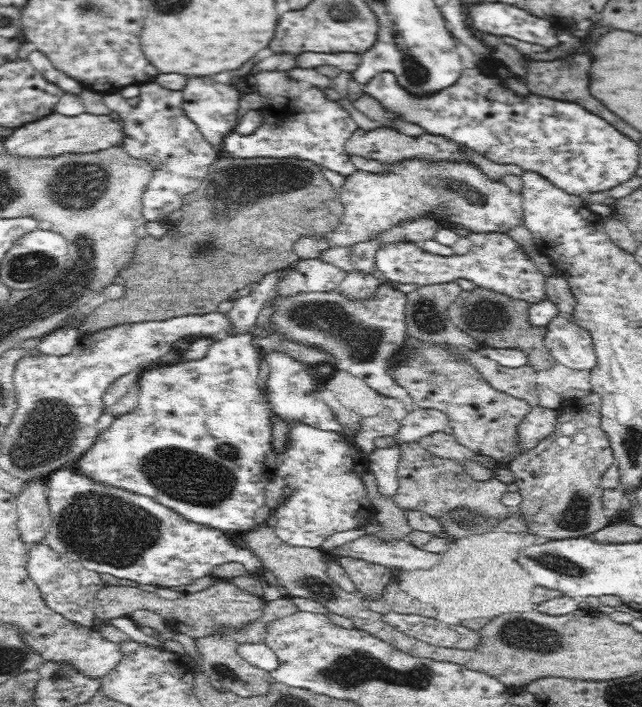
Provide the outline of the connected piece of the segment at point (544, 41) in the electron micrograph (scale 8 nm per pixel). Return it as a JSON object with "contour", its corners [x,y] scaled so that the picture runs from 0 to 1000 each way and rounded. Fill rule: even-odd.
{"contour":[[[766,1],[738,6],[732,11],[732,21],[738,37],[763,50],[843,62],[852,68],[872,59],[861,51],[866,37],[855,28],[791,4]]]}

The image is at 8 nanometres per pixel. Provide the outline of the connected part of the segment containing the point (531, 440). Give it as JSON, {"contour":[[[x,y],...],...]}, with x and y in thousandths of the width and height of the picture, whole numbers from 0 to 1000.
{"contour":[[[830,574],[810,603],[816,634],[832,631],[841,621],[850,621],[854,611],[864,604],[864,580]]]}

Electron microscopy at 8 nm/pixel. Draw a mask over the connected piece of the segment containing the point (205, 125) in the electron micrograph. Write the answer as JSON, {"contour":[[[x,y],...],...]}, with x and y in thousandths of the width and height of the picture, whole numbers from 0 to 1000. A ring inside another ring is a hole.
{"contour":[[[305,110],[287,127],[288,158],[301,168],[310,187],[340,212],[344,195],[364,185],[374,136],[358,122],[330,119],[321,110]]]}

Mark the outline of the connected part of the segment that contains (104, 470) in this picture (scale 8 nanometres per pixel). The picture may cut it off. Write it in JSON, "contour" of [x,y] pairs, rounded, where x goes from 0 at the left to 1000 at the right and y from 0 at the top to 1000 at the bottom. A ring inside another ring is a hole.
{"contour":[[[388,471],[355,475],[341,482],[330,482],[322,492],[322,499],[318,506],[312,509],[288,509],[268,519],[248,519],[246,522],[235,522],[231,526],[224,526],[224,530],[218,532],[215,540],[217,562],[213,563],[213,573],[196,586],[179,590],[171,605],[154,614],[148,622],[148,627],[132,636],[126,644],[109,658],[101,662],[114,665],[118,670],[126,670],[139,679],[145,679],[150,685],[157,687],[168,687],[171,690],[181,690],[204,696],[215,702],[226,702],[243,713],[257,716],[262,721],[273,724],[277,730],[282,730],[287,736],[299,738],[302,741],[312,741],[313,744],[322,744],[343,751],[364,750],[368,752],[383,751],[396,747],[396,744],[411,738],[419,727],[425,724],[425,720],[417,717],[413,711],[413,702],[408,696],[410,687],[427,673],[427,645],[428,639],[424,638],[421,629],[422,607],[421,588],[433,586],[439,594],[445,597],[455,593],[467,593],[477,595],[484,601],[492,601],[495,605],[517,607],[528,611],[528,603],[525,597],[520,597],[514,579],[494,563],[488,562],[488,552],[492,546],[492,537],[488,537],[486,530],[480,528],[478,519],[467,513],[461,513],[461,509],[452,508],[449,504],[424,502],[419,505],[422,513],[421,532],[414,540],[414,546],[407,550],[402,546],[402,528],[405,526],[405,506],[403,502],[391,488],[393,474]],[[405,554],[411,554],[417,563],[411,563],[414,571],[427,574],[421,580],[411,577],[408,571],[408,563],[405,563]]]}

